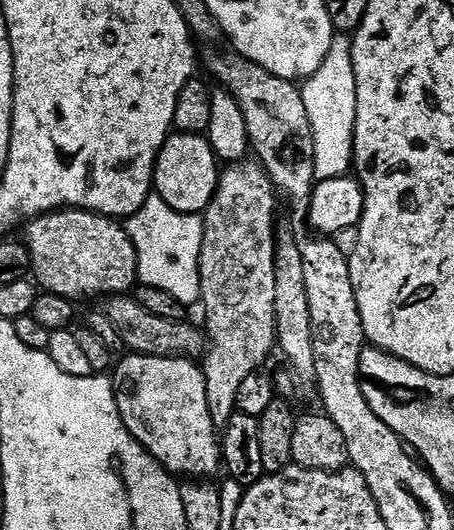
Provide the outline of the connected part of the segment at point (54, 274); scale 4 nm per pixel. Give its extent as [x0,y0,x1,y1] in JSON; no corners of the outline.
[24,209,140,299]

